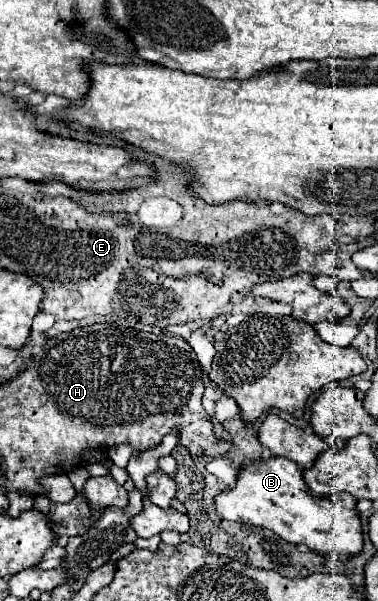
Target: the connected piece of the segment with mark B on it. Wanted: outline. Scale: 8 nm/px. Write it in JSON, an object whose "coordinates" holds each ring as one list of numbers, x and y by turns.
{"coordinates":[[272,456,268,460,256,460,248,462,240,468,238,482,232,490,220,492,214,496,214,508,216,512,234,522,260,526,274,530,290,544,306,544,312,552,332,552,332,554,358,554,362,550,362,526,356,510,356,498,350,494,342,496,316,496,310,492,310,488,302,480,302,470,296,462,280,456]]}

